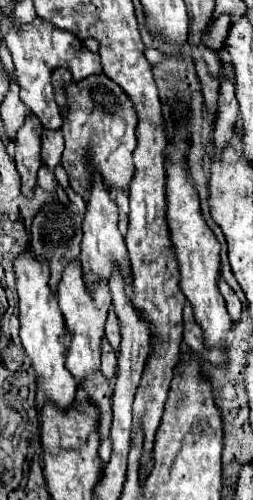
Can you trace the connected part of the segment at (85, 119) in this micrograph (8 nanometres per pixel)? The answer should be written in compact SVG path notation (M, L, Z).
M63 69L53 71L53 83L65 93L59 95L63 103L67 103L67 121L61 127L65 137L63 151L63 169L69 175L69 185L79 195L91 191L93 177L99 173L105 187L109 191L129 191L129 183L133 179L133 149L137 145L137 111L129 99L129 95L113 83L107 75L93 75L83 81L71 81L71 75Z

